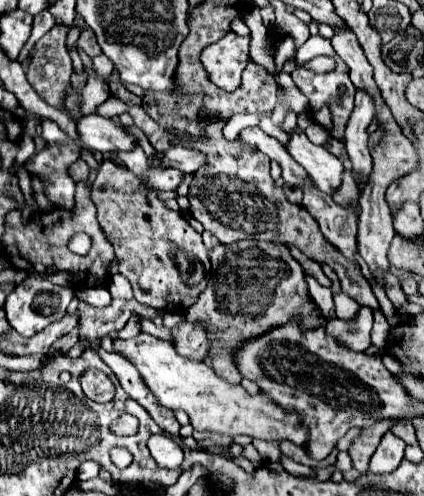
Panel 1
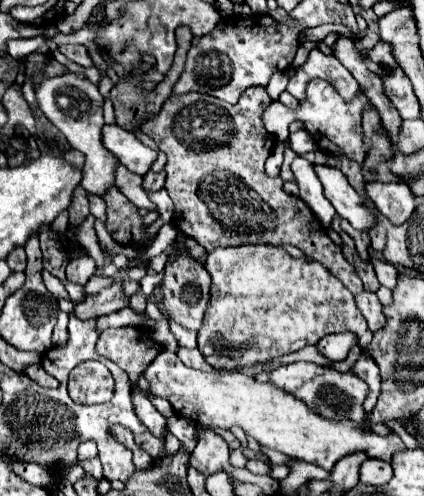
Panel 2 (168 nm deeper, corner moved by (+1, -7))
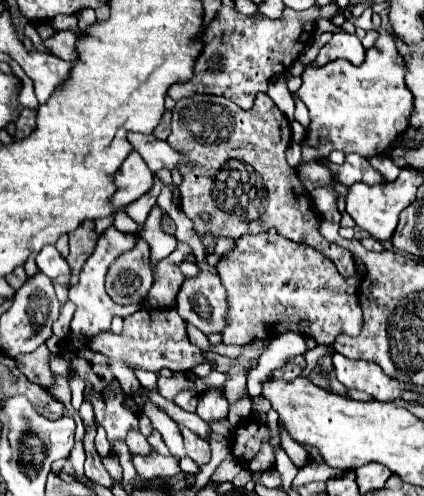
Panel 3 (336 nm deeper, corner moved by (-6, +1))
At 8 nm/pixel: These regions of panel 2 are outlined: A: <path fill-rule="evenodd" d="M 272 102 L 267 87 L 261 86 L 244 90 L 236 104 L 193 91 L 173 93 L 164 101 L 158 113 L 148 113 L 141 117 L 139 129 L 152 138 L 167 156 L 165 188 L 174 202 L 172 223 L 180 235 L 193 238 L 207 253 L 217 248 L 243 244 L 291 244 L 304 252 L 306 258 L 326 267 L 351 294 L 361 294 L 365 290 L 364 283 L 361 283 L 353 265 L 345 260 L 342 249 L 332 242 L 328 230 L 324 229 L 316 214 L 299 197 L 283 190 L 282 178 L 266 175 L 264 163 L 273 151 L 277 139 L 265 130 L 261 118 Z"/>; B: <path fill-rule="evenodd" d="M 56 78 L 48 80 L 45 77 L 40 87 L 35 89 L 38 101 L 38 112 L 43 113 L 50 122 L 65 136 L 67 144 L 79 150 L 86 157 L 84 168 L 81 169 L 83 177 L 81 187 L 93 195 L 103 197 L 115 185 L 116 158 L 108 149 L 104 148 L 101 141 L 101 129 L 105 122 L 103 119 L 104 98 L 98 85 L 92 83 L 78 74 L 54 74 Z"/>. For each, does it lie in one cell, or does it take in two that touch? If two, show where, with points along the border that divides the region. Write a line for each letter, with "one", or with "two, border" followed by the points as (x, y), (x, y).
A: one
B: one

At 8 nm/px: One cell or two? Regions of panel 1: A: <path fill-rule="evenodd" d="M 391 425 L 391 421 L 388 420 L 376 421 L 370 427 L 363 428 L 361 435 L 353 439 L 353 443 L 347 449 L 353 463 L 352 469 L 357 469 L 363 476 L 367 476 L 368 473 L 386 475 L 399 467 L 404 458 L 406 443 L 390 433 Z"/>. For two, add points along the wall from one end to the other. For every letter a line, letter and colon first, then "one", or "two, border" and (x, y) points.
A: two, border (389, 432), (380, 439), (369, 457), (368, 472)

